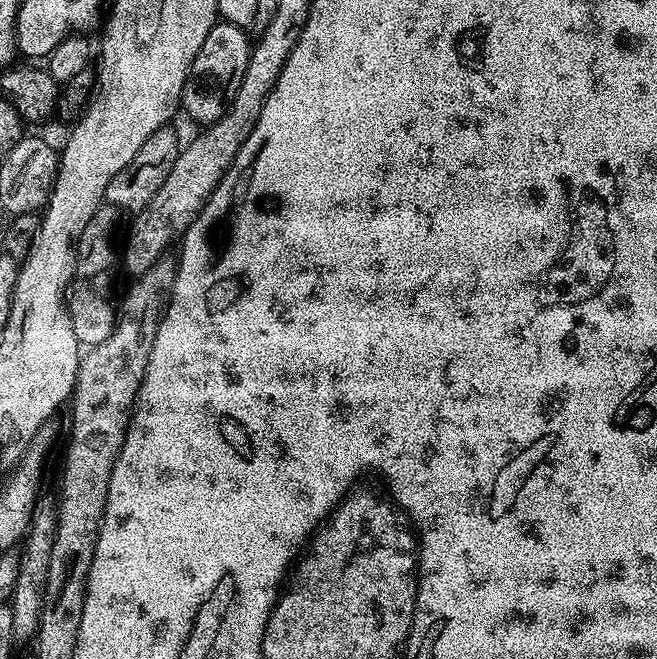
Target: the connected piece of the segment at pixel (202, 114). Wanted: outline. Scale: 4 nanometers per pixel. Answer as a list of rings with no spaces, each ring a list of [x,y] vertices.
[[[217,22],[210,30],[210,34],[206,34],[206,42],[202,42],[202,50],[198,50],[190,66],[188,80],[184,83],[184,93],[180,96],[183,111],[188,111],[189,118],[197,120],[200,126],[215,124],[218,118],[225,116],[234,94],[238,94],[238,86],[242,86],[242,74],[246,74],[246,62],[250,51],[250,36],[248,40],[248,35],[245,29],[223,22]]]

